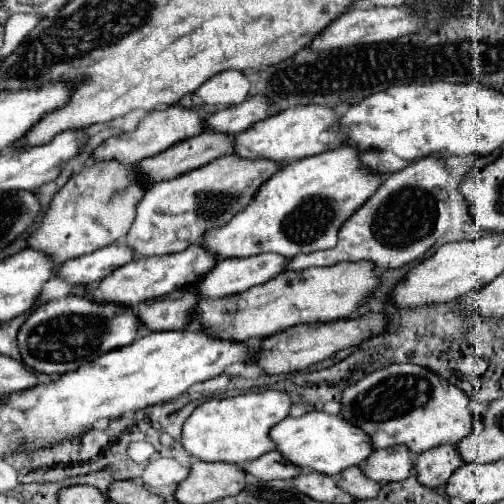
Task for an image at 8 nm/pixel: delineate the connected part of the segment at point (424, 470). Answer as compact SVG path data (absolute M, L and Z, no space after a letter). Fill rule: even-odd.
M436 446L416 458L414 476L422 486L438 488L444 486L450 474L460 466L462 460L458 460L458 452L454 452L454 446Z

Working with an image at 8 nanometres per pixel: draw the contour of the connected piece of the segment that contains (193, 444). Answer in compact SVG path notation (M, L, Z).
M278 390L246 392L224 400L216 398L204 400L184 422L182 446L190 456L196 456L198 460L204 462L244 464L266 454L268 450L274 450L274 442L270 440L268 432L274 424L288 416L290 406L292 406L290 396Z

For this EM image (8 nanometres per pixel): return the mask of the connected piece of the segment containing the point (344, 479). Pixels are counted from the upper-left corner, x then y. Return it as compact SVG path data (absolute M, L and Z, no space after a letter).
M358 466L342 470L336 476L336 486L340 490L344 490L346 494L350 494L354 500L368 500L380 492L380 484L366 480L366 476L362 476L362 472L358 472Z

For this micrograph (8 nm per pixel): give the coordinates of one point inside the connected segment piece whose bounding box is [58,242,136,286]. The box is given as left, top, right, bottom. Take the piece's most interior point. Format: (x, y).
(89, 269)

